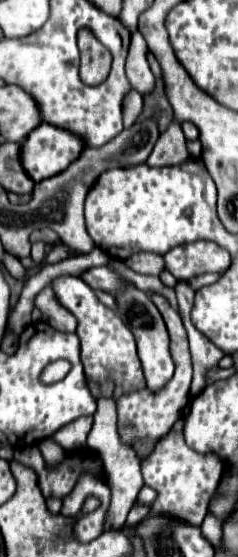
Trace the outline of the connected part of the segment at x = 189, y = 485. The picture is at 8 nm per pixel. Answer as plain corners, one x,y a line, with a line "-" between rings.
170,432
160,444
156,444
156,452
148,456
142,464
144,482
158,492
156,500
150,506
148,516
176,516
176,520
188,520
188,524
200,526
206,512
208,500
212,498
222,476
222,464
216,456
200,456
186,442
182,434

